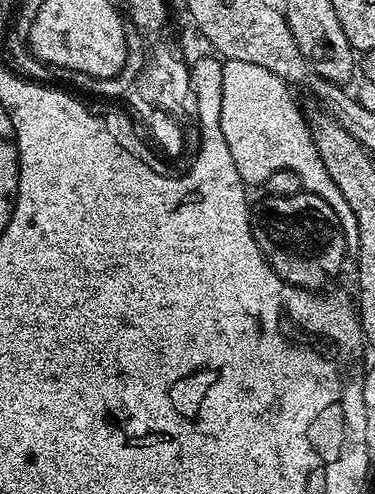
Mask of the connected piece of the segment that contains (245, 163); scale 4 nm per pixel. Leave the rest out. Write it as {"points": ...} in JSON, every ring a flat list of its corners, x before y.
{"points":[[227,60,222,66,224,71,224,103,220,103,220,127,224,127,224,139,228,142,228,151,232,151,232,163,236,163,236,171,240,179,248,187,265,186,268,175,275,171,287,169,300,177,303,190,312,195,320,195,332,211,336,211,336,219,342,228,342,239,345,248,357,250,359,235,356,231,356,215,352,215,352,207,348,207,344,195,340,195,340,187,332,183,332,175,328,175,328,167,324,167,324,159,320,159,320,151,316,151,314,137,310,133,307,118,302,117,294,97,290,94,291,86,281,78,260,67,259,64]]}

